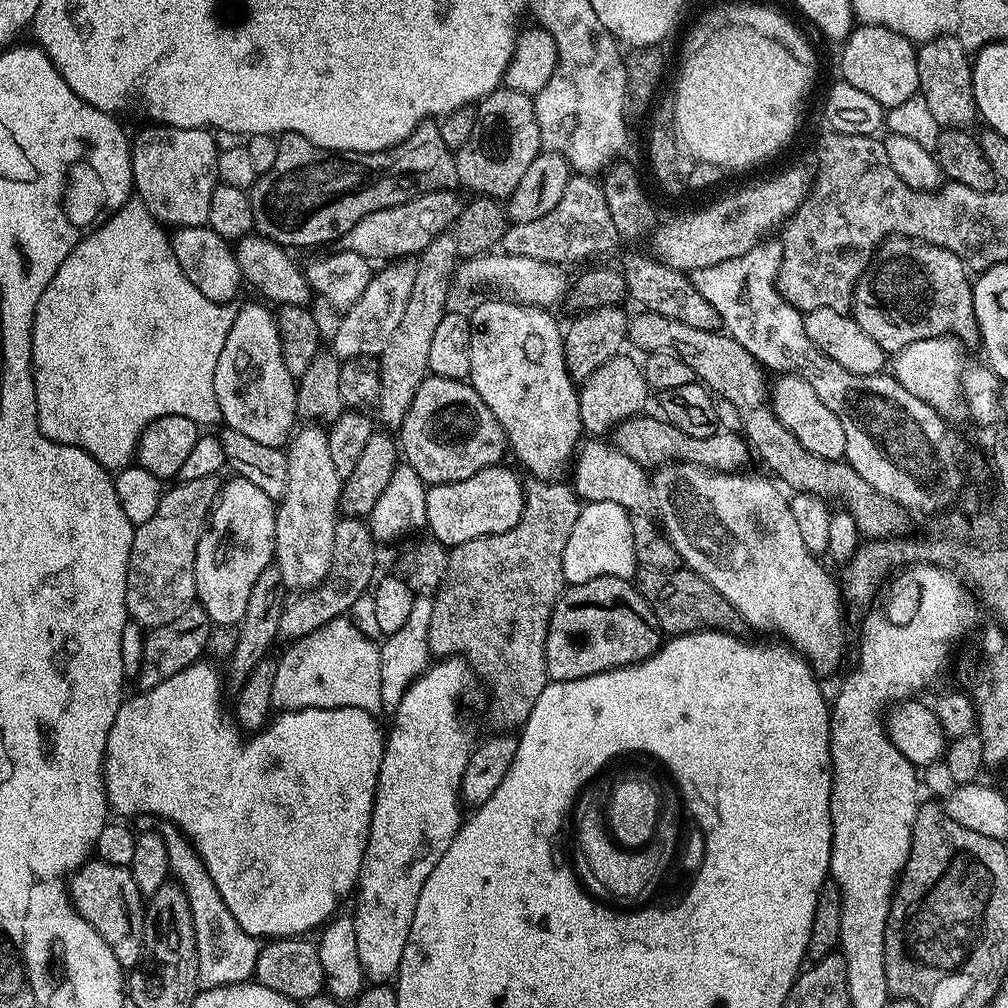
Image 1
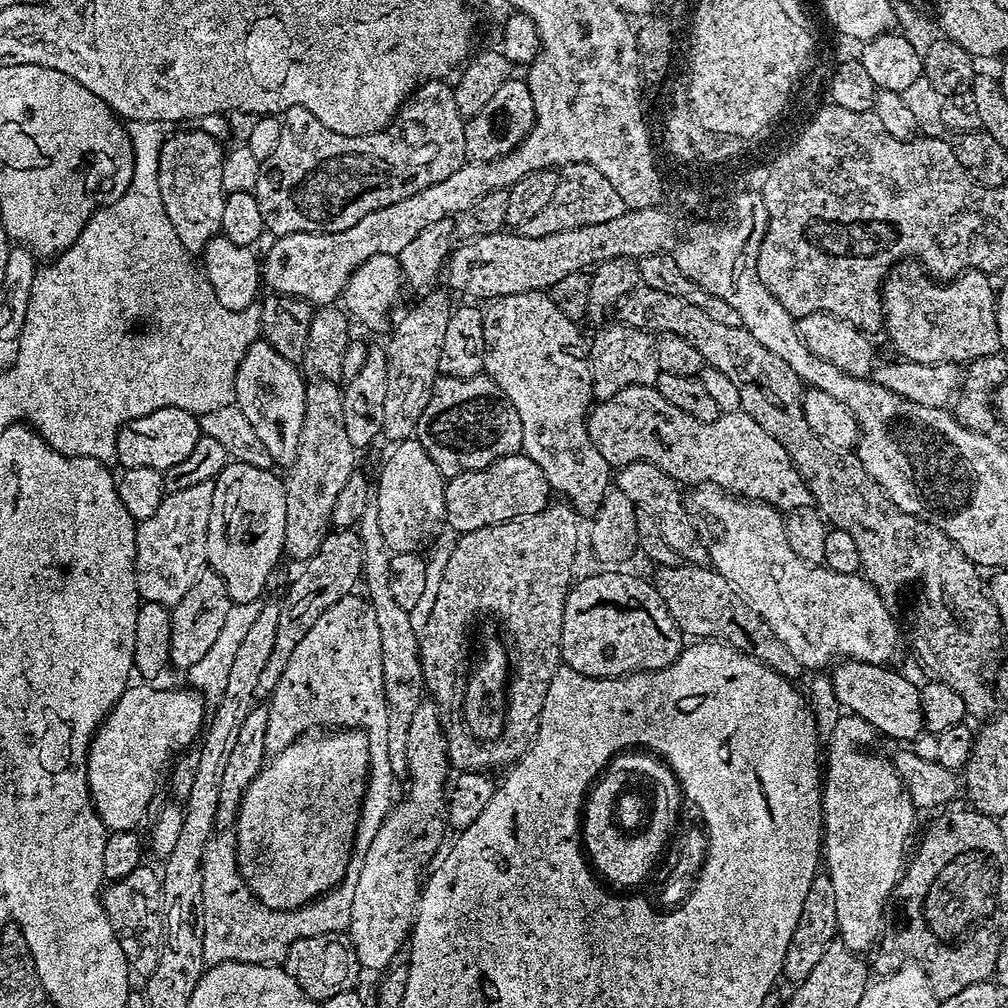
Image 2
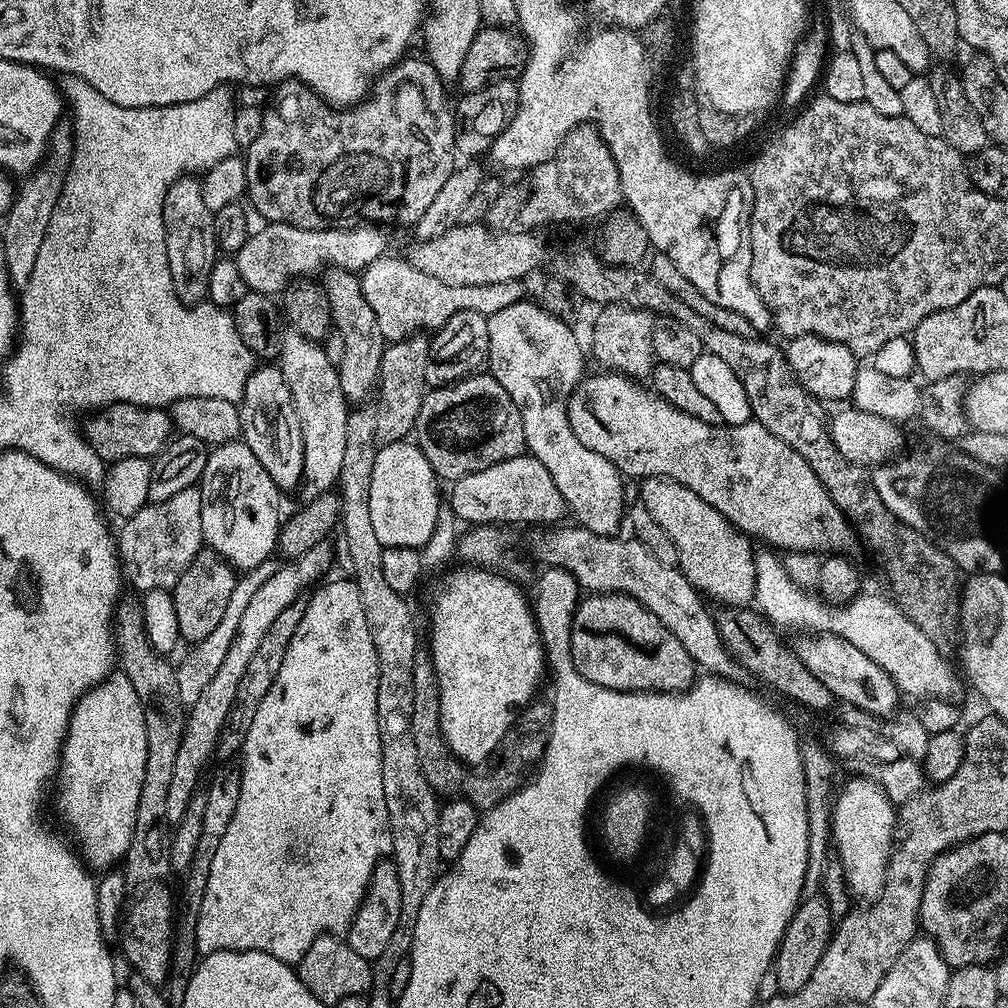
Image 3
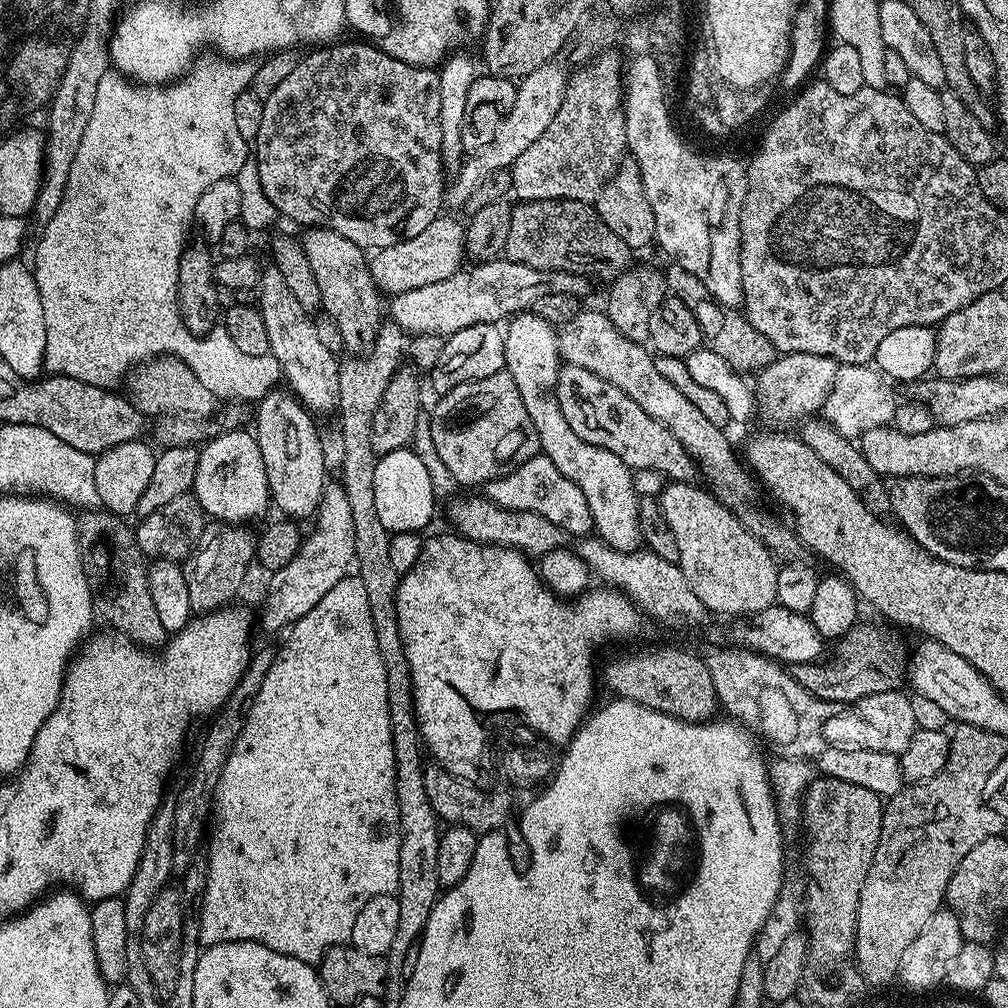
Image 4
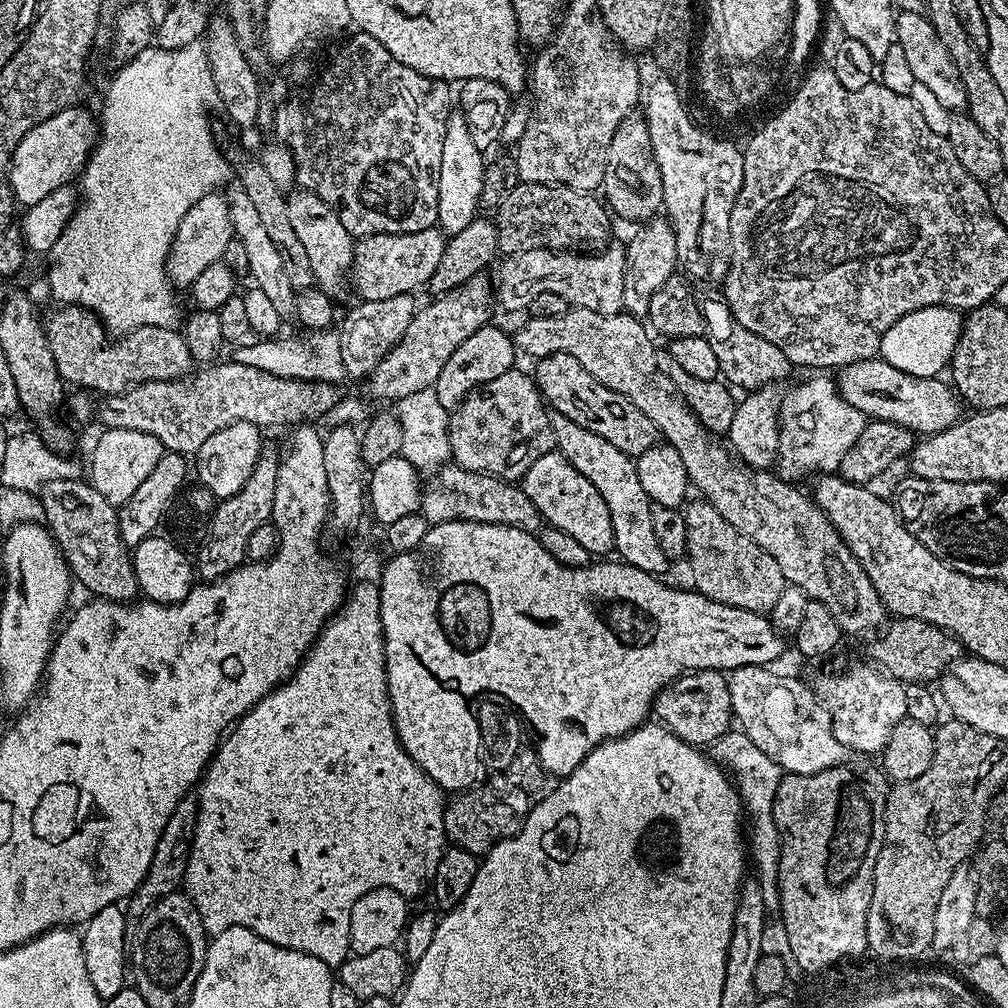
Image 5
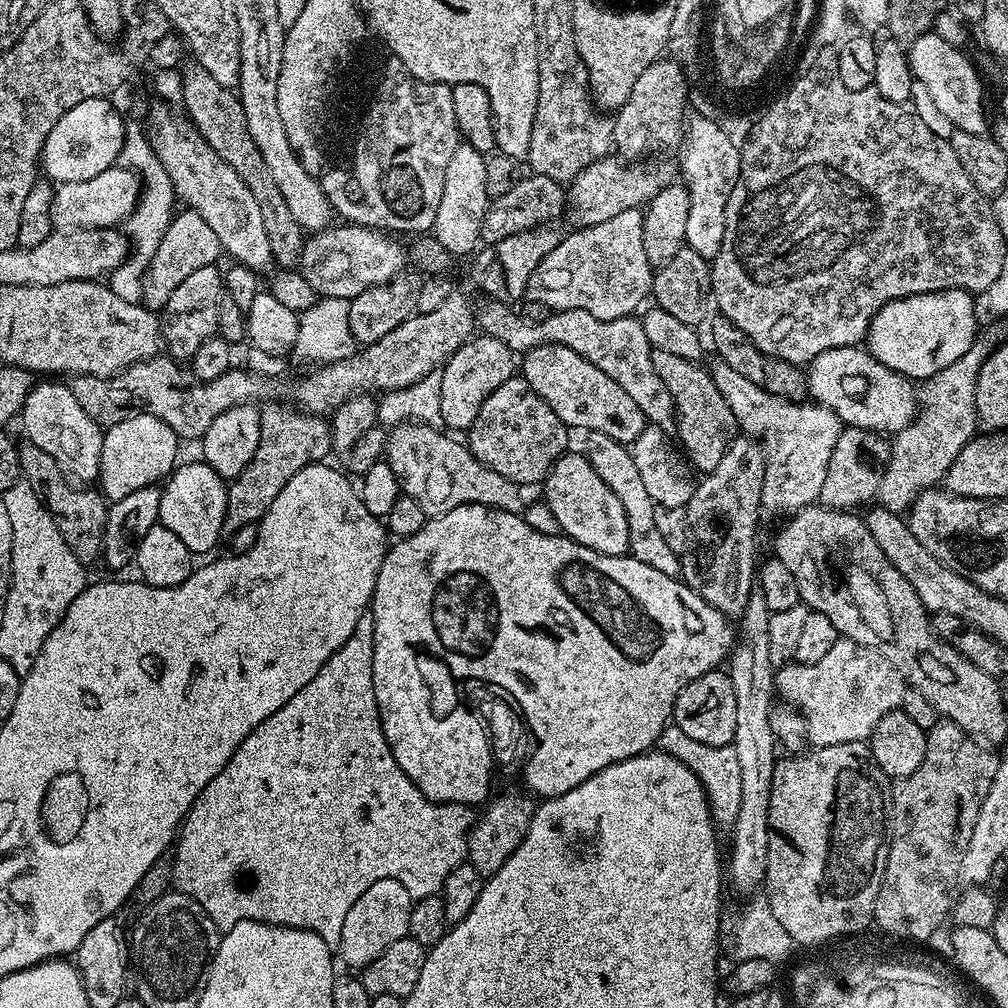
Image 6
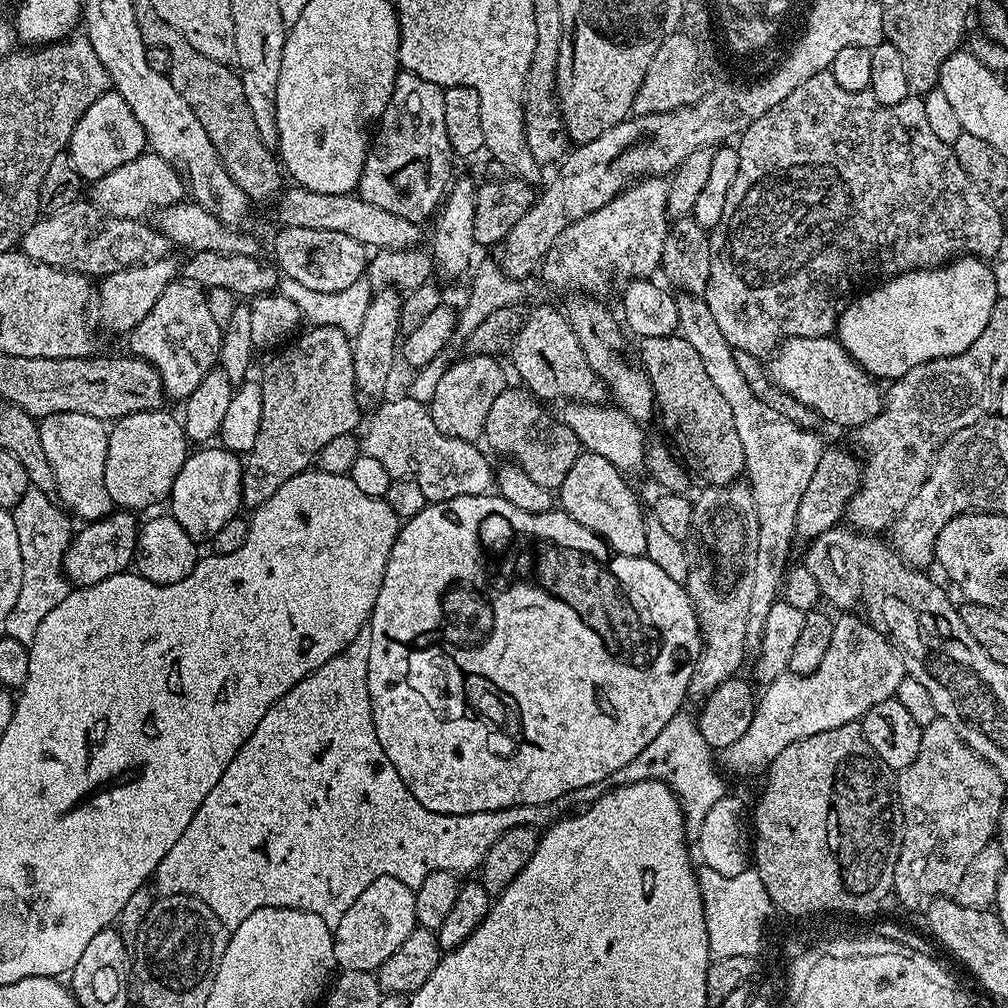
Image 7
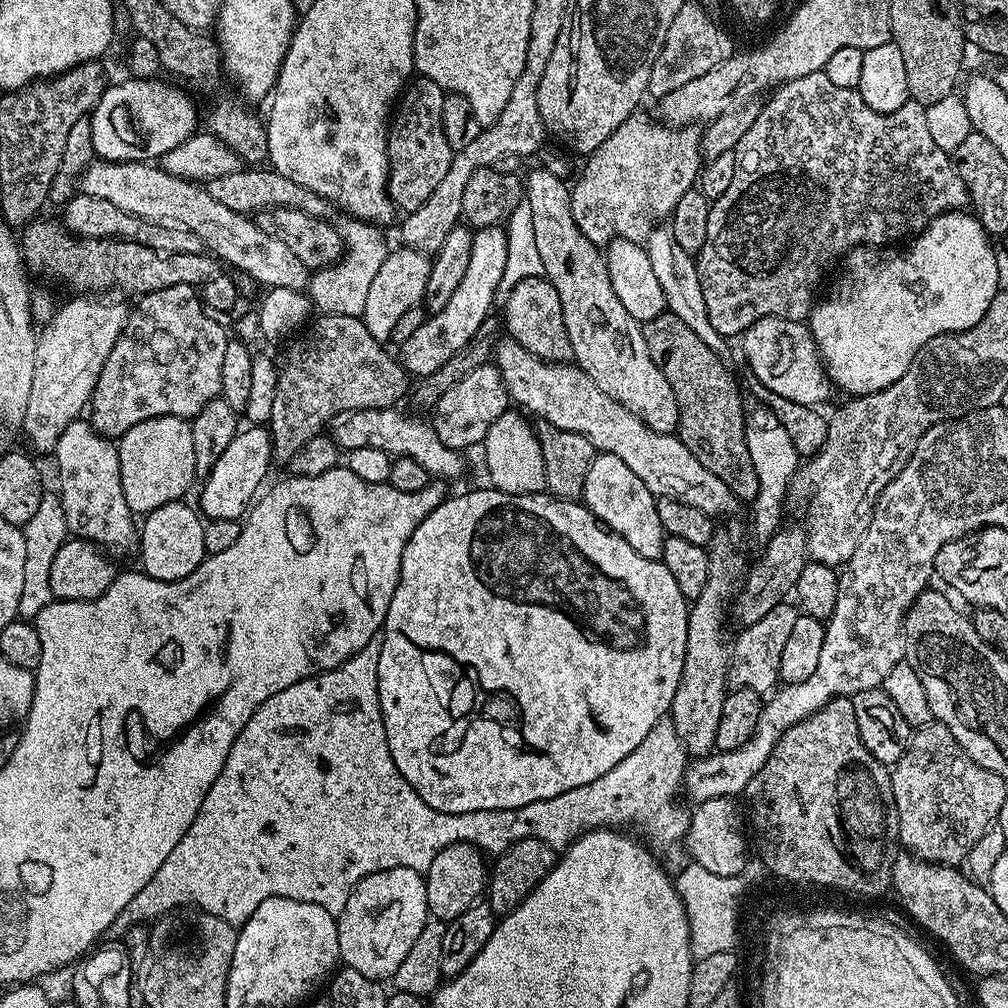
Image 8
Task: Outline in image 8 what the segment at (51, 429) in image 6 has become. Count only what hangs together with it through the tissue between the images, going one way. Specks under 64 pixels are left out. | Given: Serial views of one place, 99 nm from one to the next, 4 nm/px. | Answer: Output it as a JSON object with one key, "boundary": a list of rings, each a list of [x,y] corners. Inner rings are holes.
{"boundary":[[[87,419],[70,422],[56,442],[54,455],[61,475],[58,491],[65,511],[66,526],[73,537],[98,544],[105,553],[119,558],[138,544],[138,524],[134,513],[126,506],[126,494],[122,494],[119,447],[109,437],[99,436]]]}

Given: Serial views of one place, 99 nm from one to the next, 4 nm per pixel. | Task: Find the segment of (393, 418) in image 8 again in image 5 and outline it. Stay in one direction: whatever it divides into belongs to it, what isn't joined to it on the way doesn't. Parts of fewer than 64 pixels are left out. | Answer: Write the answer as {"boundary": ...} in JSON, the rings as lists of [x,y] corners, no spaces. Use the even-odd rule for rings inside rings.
{"boundary":[[[445,466],[423,485],[420,493],[420,513],[427,518],[429,525],[469,520],[470,522],[490,522],[521,528],[533,534],[539,533],[542,517],[526,498],[523,487],[511,480],[500,480],[487,472],[467,472],[459,466]]]}

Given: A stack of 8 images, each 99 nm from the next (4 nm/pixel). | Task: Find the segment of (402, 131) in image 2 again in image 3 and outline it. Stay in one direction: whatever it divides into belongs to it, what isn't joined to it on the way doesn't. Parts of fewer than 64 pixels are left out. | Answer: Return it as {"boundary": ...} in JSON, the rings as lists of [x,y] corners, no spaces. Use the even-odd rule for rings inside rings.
{"boundary":[[[427,58],[401,60],[376,77],[365,99],[343,110],[325,104],[301,80],[284,81],[263,109],[262,134],[243,157],[247,199],[252,199],[258,215],[273,224],[299,228],[351,228],[365,222],[415,226],[458,164],[456,122],[444,88],[445,81]]]}

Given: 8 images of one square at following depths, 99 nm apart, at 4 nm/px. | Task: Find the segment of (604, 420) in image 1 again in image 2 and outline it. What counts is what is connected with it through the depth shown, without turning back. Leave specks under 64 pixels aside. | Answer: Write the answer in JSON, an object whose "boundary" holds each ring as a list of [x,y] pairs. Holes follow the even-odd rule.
{"boundary":[[[613,322],[609,328],[604,328],[592,340],[592,348],[587,349],[586,359],[588,369],[592,375],[592,395],[597,401],[614,398],[620,390],[634,387],[635,384],[643,386],[655,385],[661,374],[652,349],[654,340],[651,335],[629,324]]]}

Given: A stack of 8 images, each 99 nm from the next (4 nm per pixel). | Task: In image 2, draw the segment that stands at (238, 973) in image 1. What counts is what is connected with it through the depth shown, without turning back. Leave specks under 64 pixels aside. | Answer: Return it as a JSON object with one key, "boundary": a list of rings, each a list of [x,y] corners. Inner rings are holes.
{"boundary":[[[213,838],[204,847],[204,856],[200,859],[200,959],[208,966],[222,962],[275,965],[283,961],[288,947],[302,938],[347,933],[350,902],[354,902],[355,885],[356,872],[349,870],[335,888],[312,903],[293,908],[290,912],[273,912],[272,909],[257,904],[251,895],[241,891],[242,881],[236,867],[233,841]]]}

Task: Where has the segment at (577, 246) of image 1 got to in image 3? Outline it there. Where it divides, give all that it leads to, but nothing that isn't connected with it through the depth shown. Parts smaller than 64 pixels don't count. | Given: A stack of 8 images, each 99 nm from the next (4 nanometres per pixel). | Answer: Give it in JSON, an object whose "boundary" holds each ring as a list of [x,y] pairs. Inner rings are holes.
{"boundary":[[[578,124],[571,128],[561,140],[558,150],[546,162],[531,169],[532,184],[528,188],[528,197],[520,211],[519,227],[524,230],[540,230],[547,224],[580,224],[583,220],[596,220],[608,216],[621,203],[620,175],[618,166],[600,134],[599,128],[592,124]]]}

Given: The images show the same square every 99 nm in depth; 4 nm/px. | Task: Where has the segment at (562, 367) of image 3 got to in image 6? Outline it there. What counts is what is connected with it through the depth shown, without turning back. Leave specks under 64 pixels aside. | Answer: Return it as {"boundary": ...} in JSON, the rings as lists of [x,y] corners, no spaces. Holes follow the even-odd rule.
{"boundary":[[[588,432],[588,448],[586,455],[590,466],[598,470],[598,478],[610,486],[610,490],[618,496],[618,502],[622,502],[622,510],[626,512],[626,526],[630,532],[628,552],[638,562],[646,562],[646,566],[654,566],[654,570],[662,570],[667,576],[680,576],[680,557],[677,549],[668,545],[665,529],[654,523],[654,510],[657,504],[650,498],[649,491],[642,483],[641,475],[634,466],[634,458],[631,451],[625,445],[620,444],[614,438],[610,438],[601,432]]]}

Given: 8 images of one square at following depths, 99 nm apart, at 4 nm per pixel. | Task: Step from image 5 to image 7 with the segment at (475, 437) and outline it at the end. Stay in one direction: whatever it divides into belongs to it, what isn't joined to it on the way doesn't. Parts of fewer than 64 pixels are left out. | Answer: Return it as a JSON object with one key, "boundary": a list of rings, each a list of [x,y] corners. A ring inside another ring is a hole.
{"boundary":[[[505,387],[504,392],[494,400],[486,418],[483,439],[504,458],[511,457],[519,464],[538,486],[549,490],[559,489],[561,482],[570,474],[570,468],[580,456],[582,445],[563,419],[551,416],[545,405],[523,387]],[[512,455],[512,456],[508,456]]]}

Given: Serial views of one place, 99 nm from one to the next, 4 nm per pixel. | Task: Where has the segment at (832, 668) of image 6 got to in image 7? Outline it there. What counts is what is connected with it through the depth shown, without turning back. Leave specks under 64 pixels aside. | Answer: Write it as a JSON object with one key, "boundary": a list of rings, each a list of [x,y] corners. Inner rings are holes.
{"boundary":[[[840,614],[834,620],[834,635],[830,638],[830,650],[826,650],[826,658],[814,674],[795,676],[786,671],[774,682],[770,682],[760,692],[756,702],[756,713],[750,722],[750,730],[738,738],[730,747],[723,749],[723,767],[732,772],[744,776],[747,772],[756,772],[771,764],[786,746],[798,742],[802,738],[810,738],[810,734],[822,734],[822,730],[834,730],[843,724],[855,724],[870,710],[870,706],[878,706],[878,702],[886,702],[893,699],[898,690],[898,682],[906,675],[904,663],[900,660],[900,654],[896,651],[891,640],[884,633],[878,631],[867,619],[860,620],[856,614]]]}

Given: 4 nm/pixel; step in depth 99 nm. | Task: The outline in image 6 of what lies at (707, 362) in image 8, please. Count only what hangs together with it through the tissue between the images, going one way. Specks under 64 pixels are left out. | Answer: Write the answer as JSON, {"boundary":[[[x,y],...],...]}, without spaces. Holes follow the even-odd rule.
{"boundary":[[[653,348],[652,361],[654,370],[658,370],[658,378],[670,390],[674,409],[674,429],[680,435],[679,443],[686,453],[688,463],[697,473],[707,474],[722,462],[722,454],[730,446],[730,442],[738,435],[736,419],[730,414],[730,406],[726,406],[726,398],[718,394],[718,386],[714,386],[712,373],[694,360],[678,358],[678,354],[670,354],[666,350]]]}

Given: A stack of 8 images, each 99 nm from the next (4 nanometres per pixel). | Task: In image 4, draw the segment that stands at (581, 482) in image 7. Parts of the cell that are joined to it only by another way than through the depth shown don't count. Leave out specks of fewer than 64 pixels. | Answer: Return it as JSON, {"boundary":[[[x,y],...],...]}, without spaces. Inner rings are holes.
{"boundary":[[[543,454],[532,456],[518,470],[506,474],[502,478],[492,480],[486,485],[487,499],[494,501],[499,508],[505,508],[511,512],[533,512],[542,514],[542,518],[550,518],[554,526],[561,528],[569,537],[584,538],[593,531],[590,518],[590,506],[582,495],[582,490],[550,462],[550,458]]]}

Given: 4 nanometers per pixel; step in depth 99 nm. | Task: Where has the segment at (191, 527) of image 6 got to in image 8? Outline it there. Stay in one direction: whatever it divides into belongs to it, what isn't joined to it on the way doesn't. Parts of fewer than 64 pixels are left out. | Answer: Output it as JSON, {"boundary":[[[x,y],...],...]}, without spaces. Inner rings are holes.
{"boundary":[[[251,425],[245,429],[237,431],[236,436],[226,446],[226,450],[222,452],[203,481],[205,484],[198,506],[207,519],[241,519],[247,513],[249,504],[259,493],[258,488],[266,476],[270,462],[273,461],[272,437],[267,427]]]}

